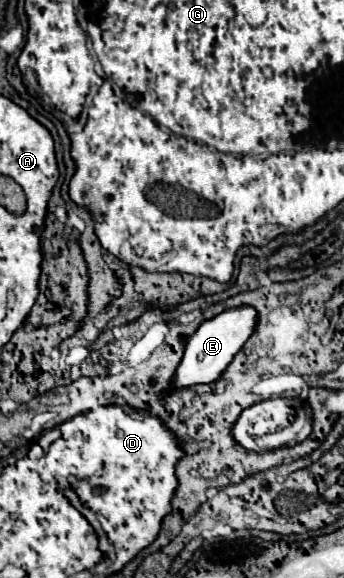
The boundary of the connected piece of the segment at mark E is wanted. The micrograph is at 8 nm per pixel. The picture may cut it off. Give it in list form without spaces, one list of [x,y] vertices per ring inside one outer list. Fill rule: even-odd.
[[[236,306],[234,310],[224,310],[222,314],[216,314],[210,320],[200,322],[198,330],[188,338],[184,358],[176,370],[172,386],[192,386],[198,382],[214,382],[222,370],[230,364],[234,354],[244,346],[244,342],[250,338],[250,334],[258,326],[258,310],[254,306]]]

